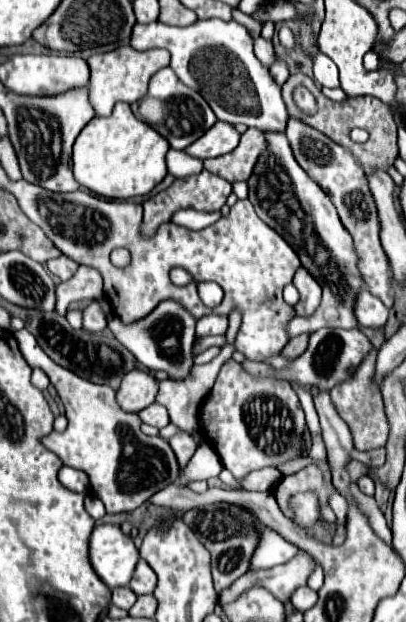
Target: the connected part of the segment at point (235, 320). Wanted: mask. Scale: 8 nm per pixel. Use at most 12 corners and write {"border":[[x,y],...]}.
{"border":[[239,310],[229,315],[226,344],[234,343],[241,324]]}

